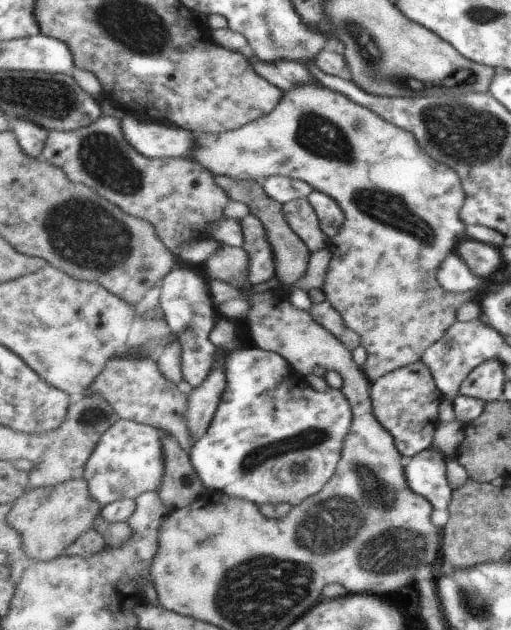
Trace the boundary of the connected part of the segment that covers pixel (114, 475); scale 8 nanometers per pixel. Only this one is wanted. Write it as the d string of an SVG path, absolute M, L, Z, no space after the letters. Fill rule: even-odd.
M120 418L105 434L99 446L96 448L94 455L90 458L87 465L86 475L84 479L89 483L92 495L105 507L111 503L117 502L118 500L132 498L138 501L141 495L146 492L158 492L160 491L163 483L165 482L166 475L166 456L165 456L165 443L162 439L162 431L150 424L143 424L142 422L137 422L134 420L127 420Z

